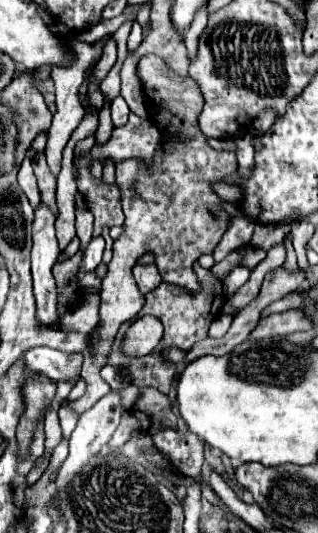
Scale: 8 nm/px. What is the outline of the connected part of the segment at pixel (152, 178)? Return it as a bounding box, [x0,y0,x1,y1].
[72,54,236,412]

